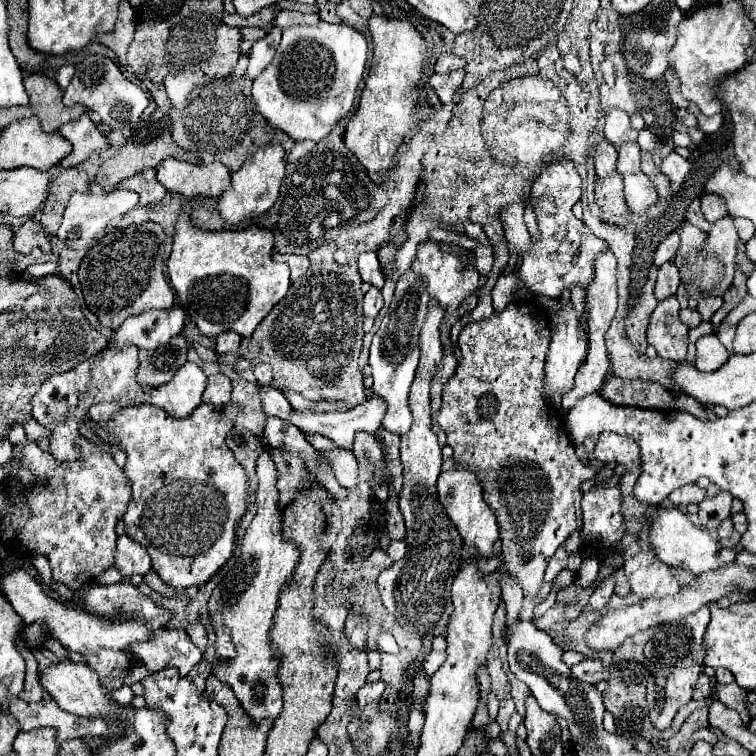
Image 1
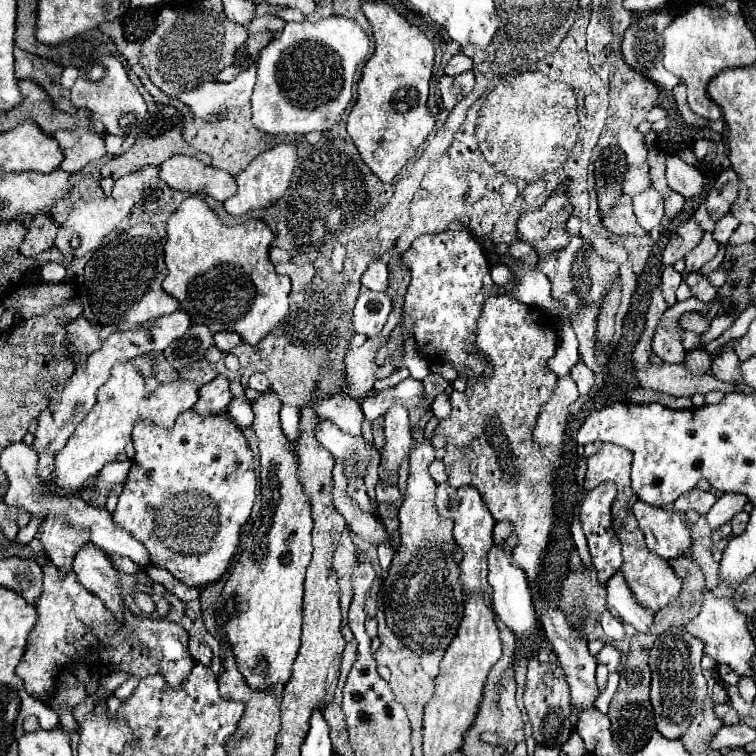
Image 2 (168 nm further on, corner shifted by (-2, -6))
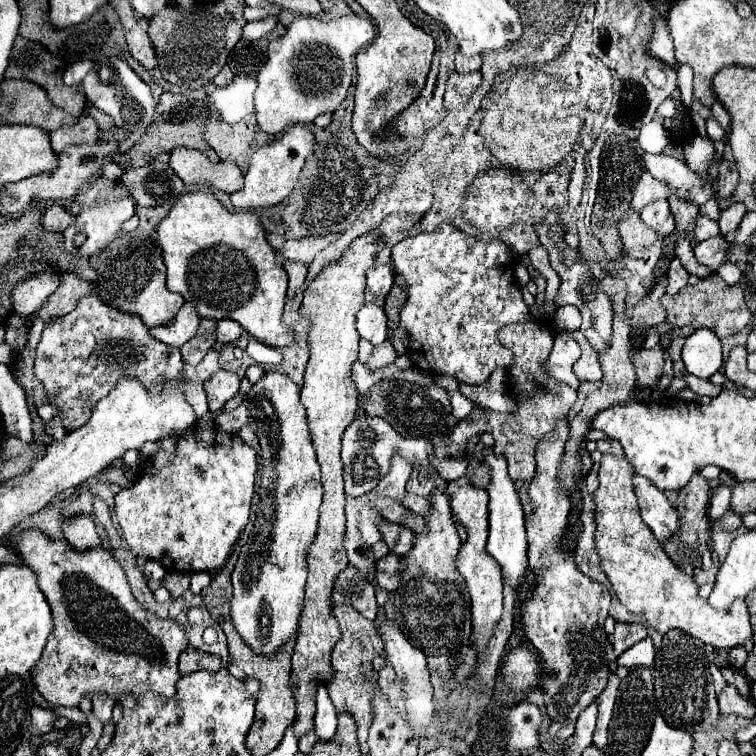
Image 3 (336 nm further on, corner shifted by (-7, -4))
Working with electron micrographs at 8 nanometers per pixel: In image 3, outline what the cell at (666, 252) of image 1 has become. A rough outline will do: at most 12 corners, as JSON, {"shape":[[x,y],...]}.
{"shape":[[697,216],[691,240],[703,242],[719,236],[719,226],[707,216]]}

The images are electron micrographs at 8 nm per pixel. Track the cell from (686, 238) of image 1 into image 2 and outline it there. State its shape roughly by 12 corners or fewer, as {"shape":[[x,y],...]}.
{"shape":[[706,232],[686,254],[684,274],[700,270],[718,252],[718,242]]}

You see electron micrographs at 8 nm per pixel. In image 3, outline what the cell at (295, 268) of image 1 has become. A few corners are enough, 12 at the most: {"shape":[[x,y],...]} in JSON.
{"shape":[[283,262],[289,274],[289,298],[303,286],[307,266]]}

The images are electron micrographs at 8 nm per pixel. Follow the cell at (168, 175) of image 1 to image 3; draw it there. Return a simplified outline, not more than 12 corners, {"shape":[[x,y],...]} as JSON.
{"shape":[[175,148],[169,168],[185,184],[233,194],[243,172],[203,152]]}

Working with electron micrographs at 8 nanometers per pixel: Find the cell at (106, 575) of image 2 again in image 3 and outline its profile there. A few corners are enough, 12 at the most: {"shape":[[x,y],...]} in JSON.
{"shape":[[89,516],[63,522],[65,538],[77,552],[101,546]]}

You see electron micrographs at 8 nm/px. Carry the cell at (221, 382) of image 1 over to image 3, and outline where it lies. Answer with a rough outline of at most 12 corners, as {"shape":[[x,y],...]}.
{"shape":[[227,370],[205,380],[211,412],[239,392],[239,376]]}

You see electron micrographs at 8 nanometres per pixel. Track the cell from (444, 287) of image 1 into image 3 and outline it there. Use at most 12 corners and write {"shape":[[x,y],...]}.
{"shape":[[441,224],[393,248],[409,358],[483,384],[525,320],[509,248]]}

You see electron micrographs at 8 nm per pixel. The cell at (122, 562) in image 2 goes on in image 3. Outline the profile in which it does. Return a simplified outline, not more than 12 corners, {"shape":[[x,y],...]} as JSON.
{"shape":[[147,560],[143,572],[147,578],[161,580],[165,568]]}

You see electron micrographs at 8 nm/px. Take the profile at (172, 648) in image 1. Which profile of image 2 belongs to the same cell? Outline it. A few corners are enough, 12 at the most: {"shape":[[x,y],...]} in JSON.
{"shape":[[50,562],[38,622],[16,674],[46,702],[58,676],[88,668],[194,668],[180,624],[124,614]]}

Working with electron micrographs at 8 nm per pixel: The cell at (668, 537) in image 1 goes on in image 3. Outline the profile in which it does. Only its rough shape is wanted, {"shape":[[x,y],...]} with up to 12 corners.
{"shape":[[633,476],[643,522],[659,544],[679,530],[679,514],[647,478]]}

